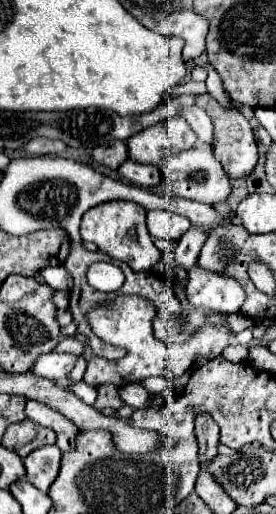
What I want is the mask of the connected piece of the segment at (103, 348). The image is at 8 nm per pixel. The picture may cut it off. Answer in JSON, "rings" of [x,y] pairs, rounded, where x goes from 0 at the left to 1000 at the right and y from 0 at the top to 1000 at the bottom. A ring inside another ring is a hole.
{"rings":[[[348,652],[326,656],[326,671],[333,671],[333,687],[341,687],[341,691],[384,695],[384,698],[435,698],[435,695],[457,691],[457,683],[449,683],[442,675],[391,671],[391,667],[377,667],[362,656],[348,656]]]}

